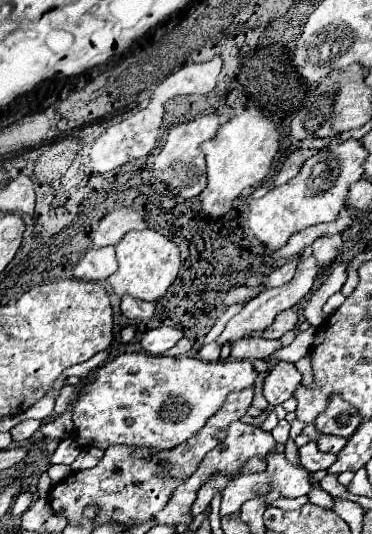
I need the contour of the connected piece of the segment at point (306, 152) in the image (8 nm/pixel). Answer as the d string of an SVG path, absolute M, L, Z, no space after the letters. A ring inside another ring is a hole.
M298 149L298 151L294 151L288 159L286 159L286 163L282 165L282 169L280 169L280 173L278 173L278 177L276 177L276 185L284 185L284 183L288 183L290 179L294 179L296 177L296 173L302 169L302 165L304 165L304 161L308 159L308 157L312 157L314 155L314 149Z

